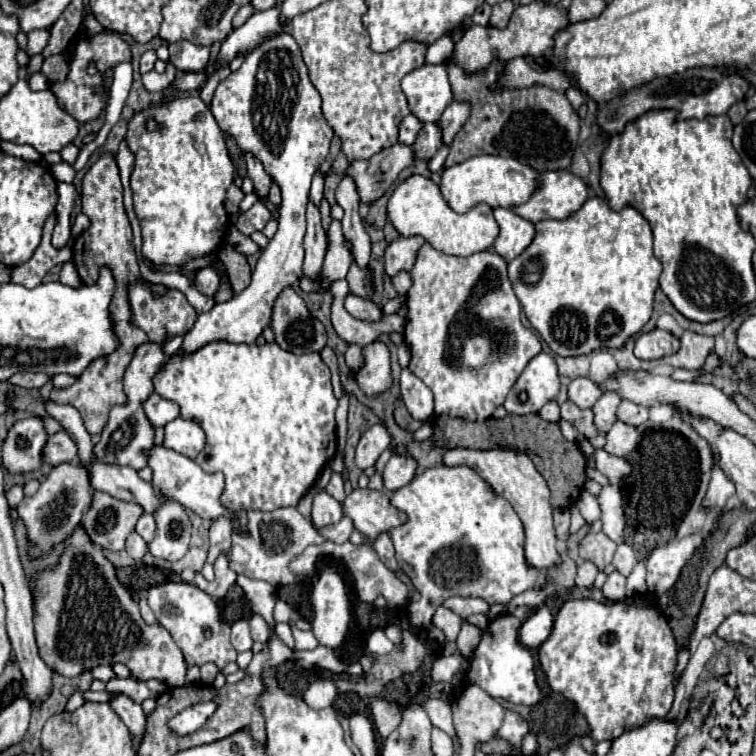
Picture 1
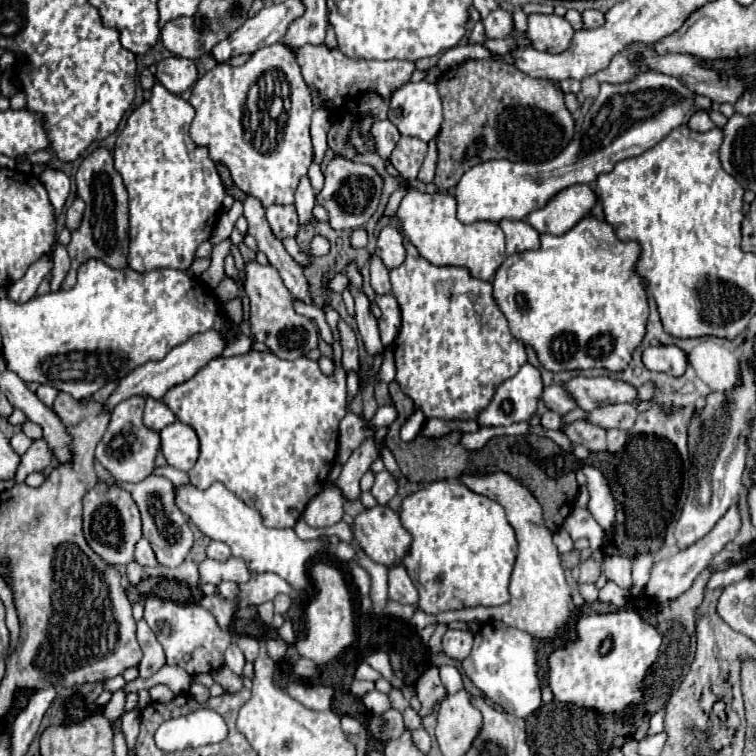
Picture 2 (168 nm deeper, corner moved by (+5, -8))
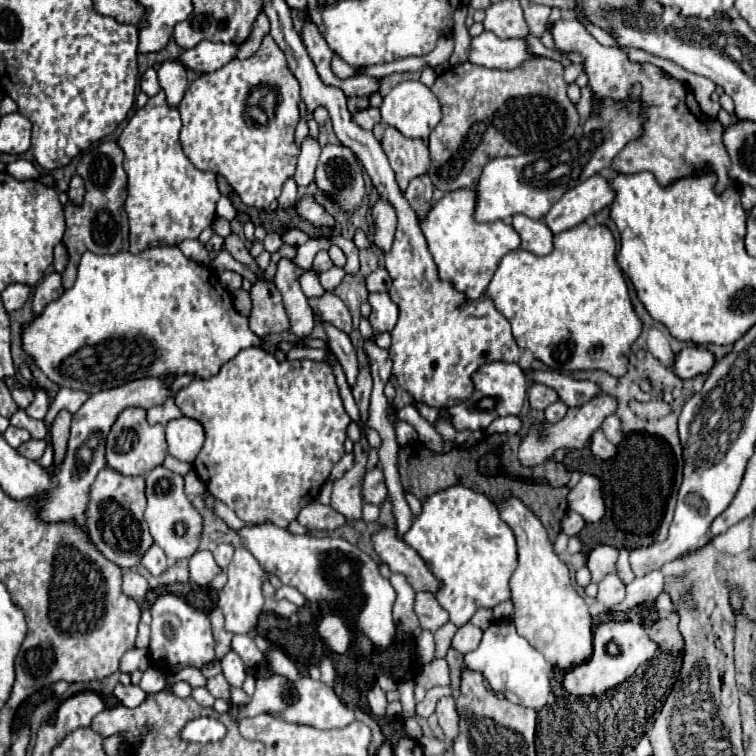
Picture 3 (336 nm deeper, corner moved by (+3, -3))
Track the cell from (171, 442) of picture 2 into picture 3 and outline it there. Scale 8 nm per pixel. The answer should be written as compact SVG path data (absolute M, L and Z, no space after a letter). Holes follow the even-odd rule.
M191 417L173 419L165 427L165 439L169 445L169 453L181 461L193 463L197 453L203 447L205 431L203 425Z

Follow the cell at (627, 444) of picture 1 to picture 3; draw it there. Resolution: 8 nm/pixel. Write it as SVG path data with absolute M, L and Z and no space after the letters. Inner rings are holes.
M609 415L609 417L605 417L601 429L603 429L605 437L607 437L613 445L619 445L619 443L621 443L621 439L623 439L623 431L621 431L621 421L619 421L617 415Z

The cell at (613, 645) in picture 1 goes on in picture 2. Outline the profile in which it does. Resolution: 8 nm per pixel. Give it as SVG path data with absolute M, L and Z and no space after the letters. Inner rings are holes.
M634 610L581 614L573 624L571 636L549 654L549 688L559 702L591 708L605 716L619 714L635 728L633 738L643 740L649 730L651 714L637 716L637 706L643 702L643 682L647 670L659 656L661 642L657 628L645 622Z

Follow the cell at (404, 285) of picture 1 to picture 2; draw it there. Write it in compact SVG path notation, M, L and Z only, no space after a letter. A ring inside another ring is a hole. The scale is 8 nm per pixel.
M371 256L371 286L377 294L389 294L391 292L391 280L389 280L389 270L377 260L377 256Z

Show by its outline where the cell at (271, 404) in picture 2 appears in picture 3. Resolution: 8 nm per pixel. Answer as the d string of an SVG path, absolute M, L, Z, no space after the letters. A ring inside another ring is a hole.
M241 349L237 353L237 357L233 357L231 361L227 361L219 375L211 377L211 379L195 379L191 381L189 387L181 389L177 395L175 395L175 403L177 407L183 411L185 417L191 417L191 419L197 419L203 427L205 427L205 445L201 449L201 453L197 455L197 459L193 461L195 465L195 473L201 477L201 481L207 485L209 493L217 499L221 499L229 509L233 509L237 513L239 519L243 521L249 521L249 523L273 523L277 527L287 527L295 517L297 513L309 505L311 501L317 499L319 495L319 489L323 487L323 483L329 479L329 473L333 469L333 465L343 457L345 449L343 449L343 443L347 439L347 427L351 423L349 415L345 413L343 409L343 401L341 401L341 395L339 395L339 389L337 389L337 383L335 383L335 377L333 377L333 371L329 367L329 363L325 361L311 361L311 359L299 359L299 361L283 361L279 363L273 355L261 351L261 349Z

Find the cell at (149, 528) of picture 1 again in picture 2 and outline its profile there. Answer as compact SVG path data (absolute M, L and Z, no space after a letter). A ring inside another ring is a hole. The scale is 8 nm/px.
M141 538L135 546L135 560L141 564L141 566L157 566L157 560L153 556L153 550L149 546L149 542L145 538Z

